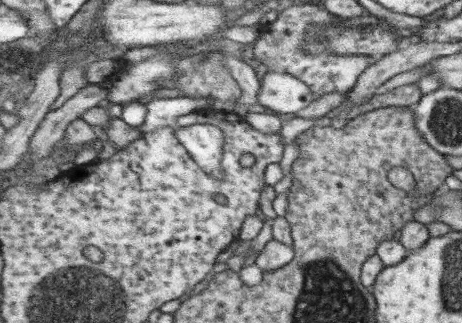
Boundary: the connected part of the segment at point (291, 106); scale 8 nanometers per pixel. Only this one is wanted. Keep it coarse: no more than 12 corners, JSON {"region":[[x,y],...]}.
{"region":[[265,71],[260,104],[297,114],[316,102],[306,82]]}

